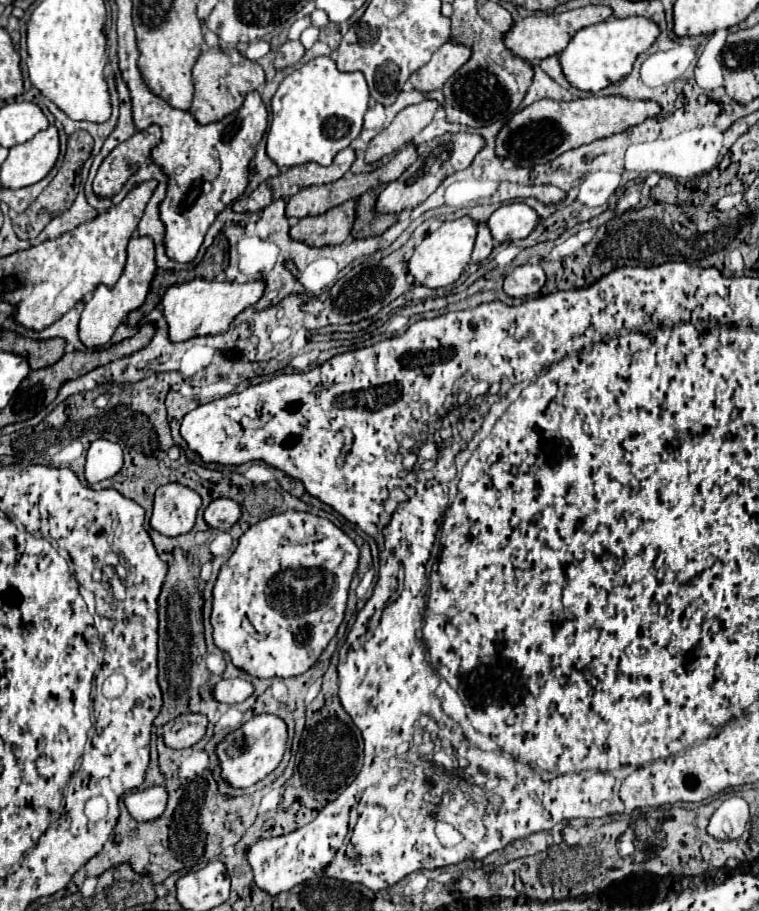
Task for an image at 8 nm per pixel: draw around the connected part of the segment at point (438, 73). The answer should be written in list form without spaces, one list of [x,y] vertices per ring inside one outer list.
[[[449,41],[449,43],[441,45],[441,47],[433,53],[431,61],[429,61],[425,67],[417,69],[417,71],[409,77],[409,81],[411,81],[413,87],[419,89],[419,91],[441,89],[441,87],[445,85],[445,81],[447,81],[451,75],[455,75],[461,65],[465,65],[465,63],[469,61],[471,53],[473,53],[473,51],[471,51],[467,45],[457,45],[457,43],[451,43],[451,41]]]

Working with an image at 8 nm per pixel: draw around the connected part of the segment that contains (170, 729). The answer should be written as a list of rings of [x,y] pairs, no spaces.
[[[199,713],[181,715],[163,725],[163,741],[171,749],[185,749],[195,745],[207,729],[207,717]]]

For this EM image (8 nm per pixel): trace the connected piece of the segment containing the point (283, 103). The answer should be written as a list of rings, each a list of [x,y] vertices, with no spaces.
[[[315,57],[303,67],[295,69],[291,75],[287,75],[277,93],[271,101],[271,127],[267,133],[267,155],[283,169],[283,167],[295,167],[309,161],[315,161],[319,165],[331,165],[335,155],[349,147],[353,139],[359,137],[363,127],[363,115],[369,107],[369,87],[365,81],[365,75],[361,71],[349,71],[343,73],[337,69],[335,61],[331,57]]]

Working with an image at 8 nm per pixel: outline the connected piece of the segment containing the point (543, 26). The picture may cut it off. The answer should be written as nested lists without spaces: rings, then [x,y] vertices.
[[[587,5],[587,7],[565,11],[559,15],[531,15],[531,17],[517,21],[513,25],[513,29],[503,37],[503,41],[517,57],[533,63],[533,61],[541,61],[549,55],[559,55],[579,29],[593,25],[593,23],[601,23],[601,21],[609,19],[611,15],[613,15],[613,9],[605,7],[605,5]]]

